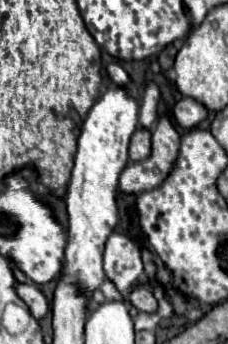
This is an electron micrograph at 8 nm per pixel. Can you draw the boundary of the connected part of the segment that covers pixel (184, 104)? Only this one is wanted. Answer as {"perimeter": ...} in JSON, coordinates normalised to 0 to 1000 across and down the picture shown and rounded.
{"perimeter":[[[785,288],[759,305],[759,352],[811,375],[838,375],[855,363],[873,363],[899,340],[908,340],[908,317],[864,299],[855,288]]]}

